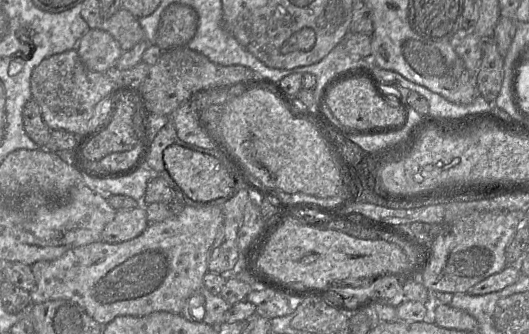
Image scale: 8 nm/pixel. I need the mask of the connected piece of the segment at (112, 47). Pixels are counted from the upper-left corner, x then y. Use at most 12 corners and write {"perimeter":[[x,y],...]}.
{"perimeter":[[91,28],[76,51],[101,73],[123,52],[109,32]]}

